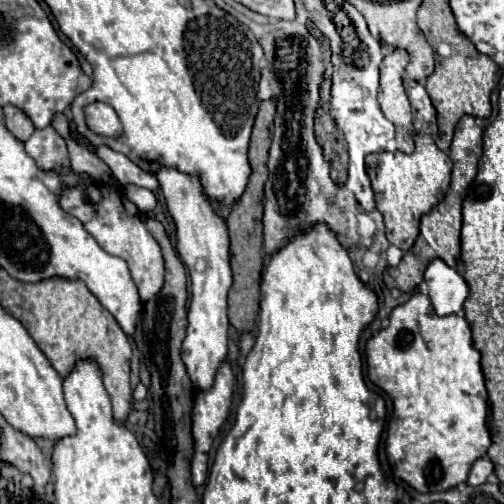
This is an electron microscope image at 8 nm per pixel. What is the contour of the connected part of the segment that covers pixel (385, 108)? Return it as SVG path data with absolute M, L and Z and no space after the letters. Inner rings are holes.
M406 50L390 52L380 64L380 90L378 104L384 116L396 126L396 144L398 150L410 154L414 152L414 126L412 126L412 110L408 96L402 86L402 74L408 64Z

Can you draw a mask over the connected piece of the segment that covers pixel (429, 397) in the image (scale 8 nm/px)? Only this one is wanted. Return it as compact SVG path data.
M422 292L390 312L388 328L380 330L366 342L368 378L392 396L394 418L388 422L386 452L396 478L404 480L418 492L450 490L468 478L474 460L482 458L490 446L486 428L488 394L480 368L480 352L472 346L470 324L460 314L438 316L432 310L430 298Z

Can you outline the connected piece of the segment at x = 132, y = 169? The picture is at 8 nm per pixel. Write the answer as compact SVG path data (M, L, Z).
M100 146L100 148L96 148L96 156L110 166L112 174L118 178L118 182L120 182L122 186L134 184L134 186L140 186L140 188L148 188L148 190L152 190L152 192L158 190L158 180L156 180L156 176L154 176L154 174L148 174L148 172L144 172L144 170L140 170L140 168L138 168L132 160L128 160L124 154L114 152L114 150L110 150L108 146Z

